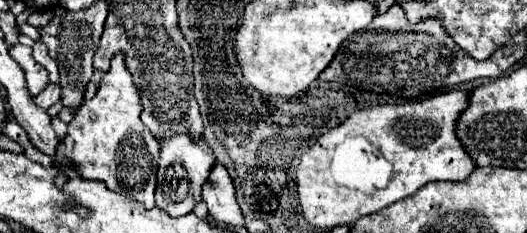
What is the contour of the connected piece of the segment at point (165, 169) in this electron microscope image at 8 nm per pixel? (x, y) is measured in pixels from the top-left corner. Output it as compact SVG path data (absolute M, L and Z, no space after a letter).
M188 133L168 137L160 141L160 161L158 161L158 187L156 187L156 205L164 209L170 217L180 217L192 211L192 207L202 199L200 189L208 179L208 173L214 165L214 153L200 137L192 141Z

